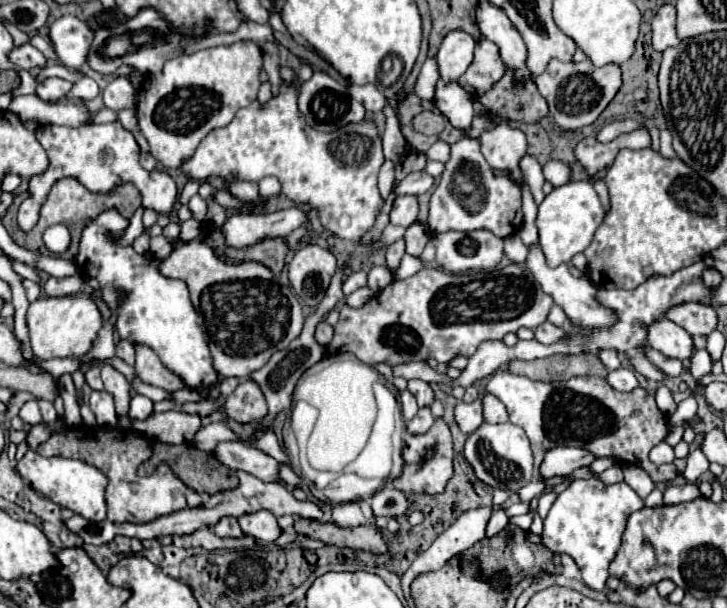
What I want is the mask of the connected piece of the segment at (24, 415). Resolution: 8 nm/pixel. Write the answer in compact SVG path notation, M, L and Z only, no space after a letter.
M28 400L22 408L20 408L20 414L18 414L24 422L36 426L36 424L44 424L42 420L42 414L40 414L40 408L38 408L38 402L36 400Z

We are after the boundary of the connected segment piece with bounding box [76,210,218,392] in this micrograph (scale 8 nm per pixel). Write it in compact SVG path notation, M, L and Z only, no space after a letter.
M116 210L102 212L98 218L94 218L84 228L76 264L82 274L86 272L88 276L98 278L104 300L112 308L116 308L114 286L122 286L128 292L128 300L122 306L116 322L116 332L122 340L152 348L162 364L180 378L184 378L190 388L196 388L198 392L208 392L210 386L218 382L218 374L212 366L212 356L208 344L204 342L204 332L196 322L198 314L190 302L188 288L182 280L162 276L158 272L158 260L150 258L150 254L140 256L132 248L120 248L106 240L106 230L112 230L114 236L120 236L126 226L128 220L122 218Z

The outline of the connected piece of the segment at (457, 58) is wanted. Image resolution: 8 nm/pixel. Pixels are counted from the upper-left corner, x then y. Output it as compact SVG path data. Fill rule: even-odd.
M454 30L444 38L442 48L438 52L438 64L442 60L440 76L444 82L452 82L466 72L472 62L474 46L476 40L470 34L464 34L464 30Z

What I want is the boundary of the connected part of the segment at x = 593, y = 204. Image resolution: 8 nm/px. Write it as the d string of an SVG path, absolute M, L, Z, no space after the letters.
M570 182L560 188L554 188L544 202L538 206L538 234L540 234L540 248L546 256L548 266L560 266L572 260L578 252L584 252L598 226L604 220L604 208L598 200L598 194L590 182Z

